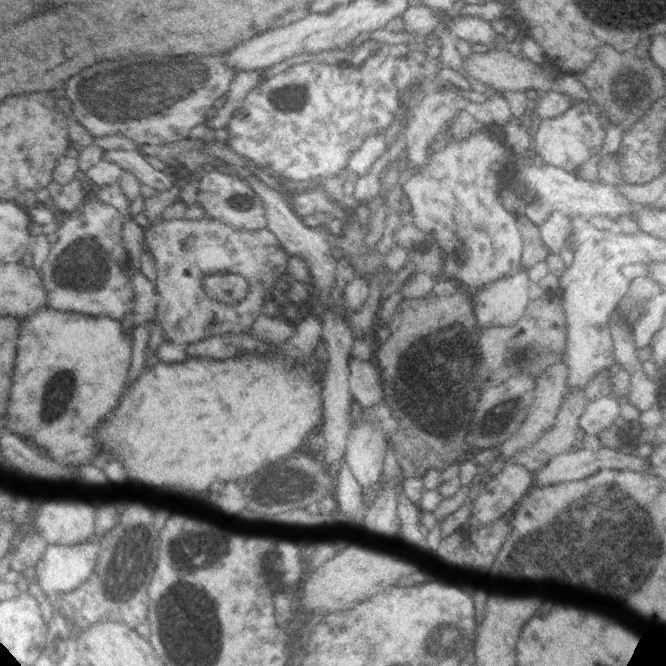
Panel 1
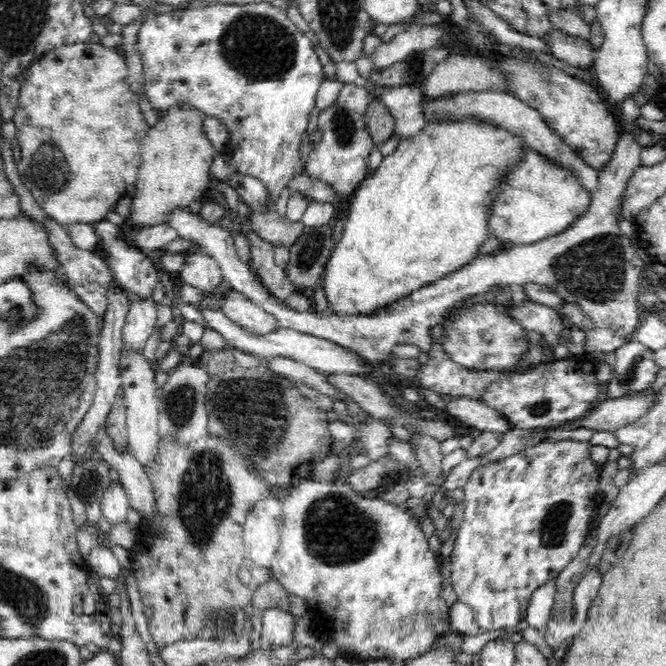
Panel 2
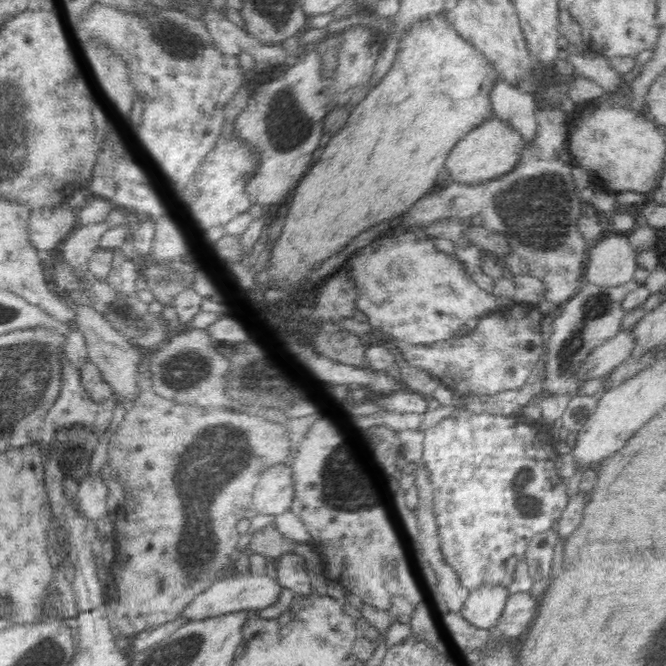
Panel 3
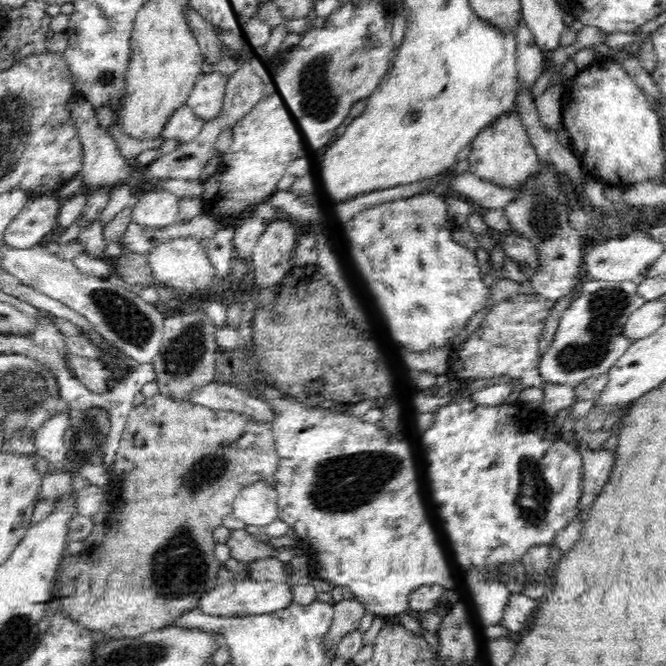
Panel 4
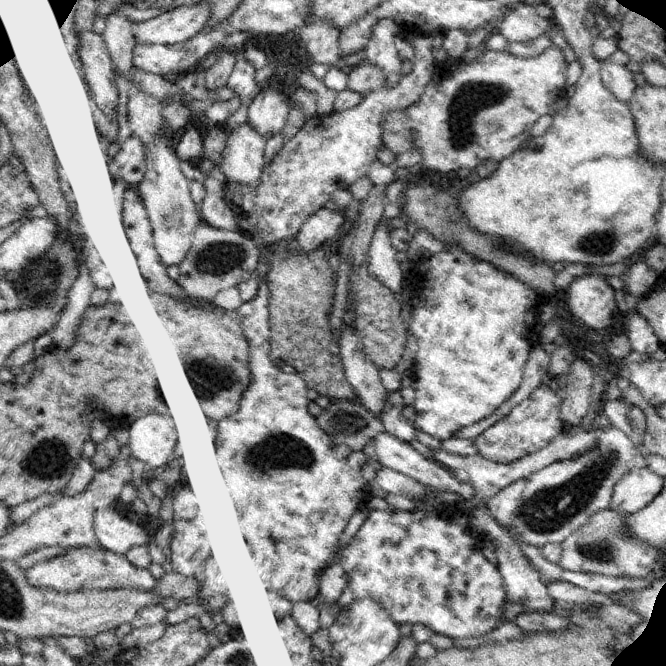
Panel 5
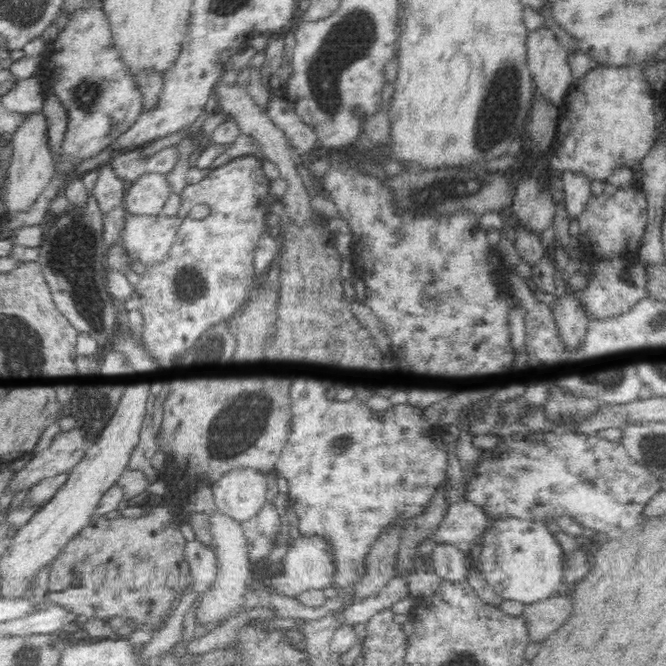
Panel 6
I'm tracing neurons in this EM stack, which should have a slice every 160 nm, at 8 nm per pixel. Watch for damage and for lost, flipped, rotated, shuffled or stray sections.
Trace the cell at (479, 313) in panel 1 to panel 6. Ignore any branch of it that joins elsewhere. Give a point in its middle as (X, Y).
(241, 493)

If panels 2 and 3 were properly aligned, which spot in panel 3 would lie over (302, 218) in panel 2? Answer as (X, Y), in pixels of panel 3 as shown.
(226, 224)

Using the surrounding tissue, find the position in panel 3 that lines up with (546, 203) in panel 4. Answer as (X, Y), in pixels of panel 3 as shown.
(541, 206)

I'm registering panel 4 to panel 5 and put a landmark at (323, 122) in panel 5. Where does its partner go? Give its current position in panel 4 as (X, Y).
(217, 166)

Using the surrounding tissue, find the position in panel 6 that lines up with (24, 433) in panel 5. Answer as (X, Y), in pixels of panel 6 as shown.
(140, 561)

